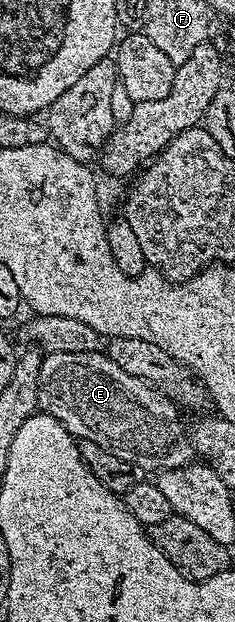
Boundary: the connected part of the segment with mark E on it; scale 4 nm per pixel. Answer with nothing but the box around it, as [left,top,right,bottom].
[38,351,195,473]

